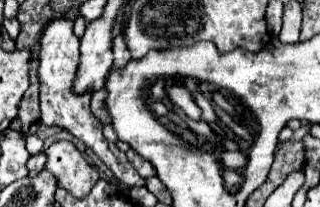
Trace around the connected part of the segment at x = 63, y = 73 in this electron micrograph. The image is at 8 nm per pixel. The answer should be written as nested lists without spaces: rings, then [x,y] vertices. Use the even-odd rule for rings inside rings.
[[[59,18],[57,22],[49,22],[41,36],[41,54],[39,54],[39,80],[41,80],[41,122],[47,126],[59,126],[71,132],[75,138],[83,140],[113,172],[113,176],[129,186],[139,188],[145,186],[145,180],[137,174],[137,170],[129,164],[127,156],[103,136],[103,124],[93,116],[89,108],[91,94],[77,96],[73,92],[73,80],[77,76],[79,66],[79,38],[73,34],[73,22],[67,18]]]

